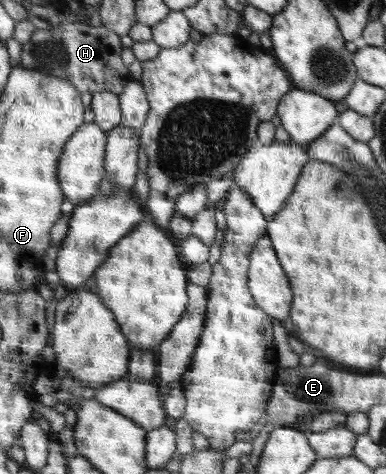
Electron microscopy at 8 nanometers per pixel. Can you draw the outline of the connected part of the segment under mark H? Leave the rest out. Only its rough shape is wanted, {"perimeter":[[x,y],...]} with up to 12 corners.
{"perimeter":[[64,21],[35,29],[18,66],[80,92],[120,95],[136,80],[120,36]]}

